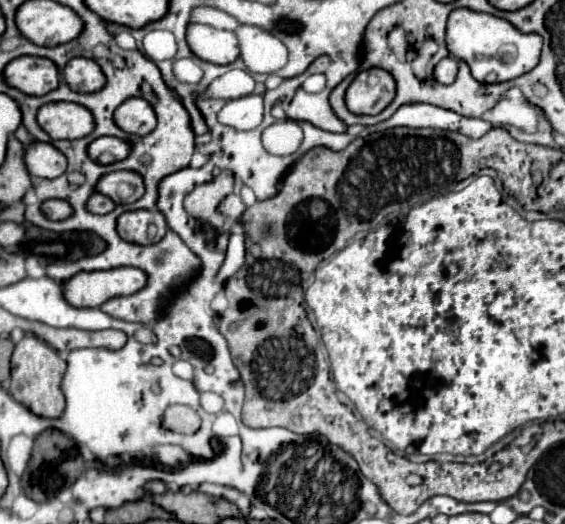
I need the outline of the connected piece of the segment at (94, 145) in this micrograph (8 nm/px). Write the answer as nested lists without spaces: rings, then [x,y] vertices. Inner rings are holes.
[[[98,137],[96,141],[90,143],[88,155],[102,165],[122,161],[130,155],[130,143],[118,137]]]

